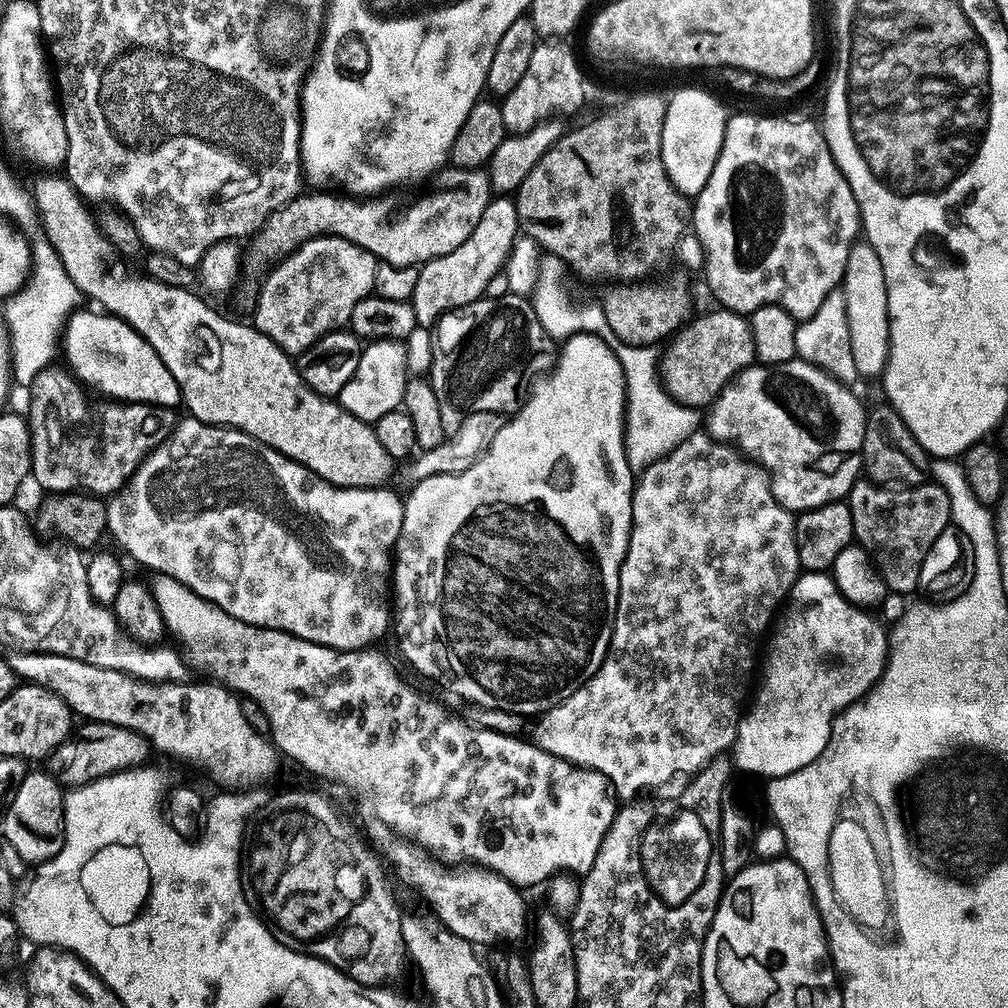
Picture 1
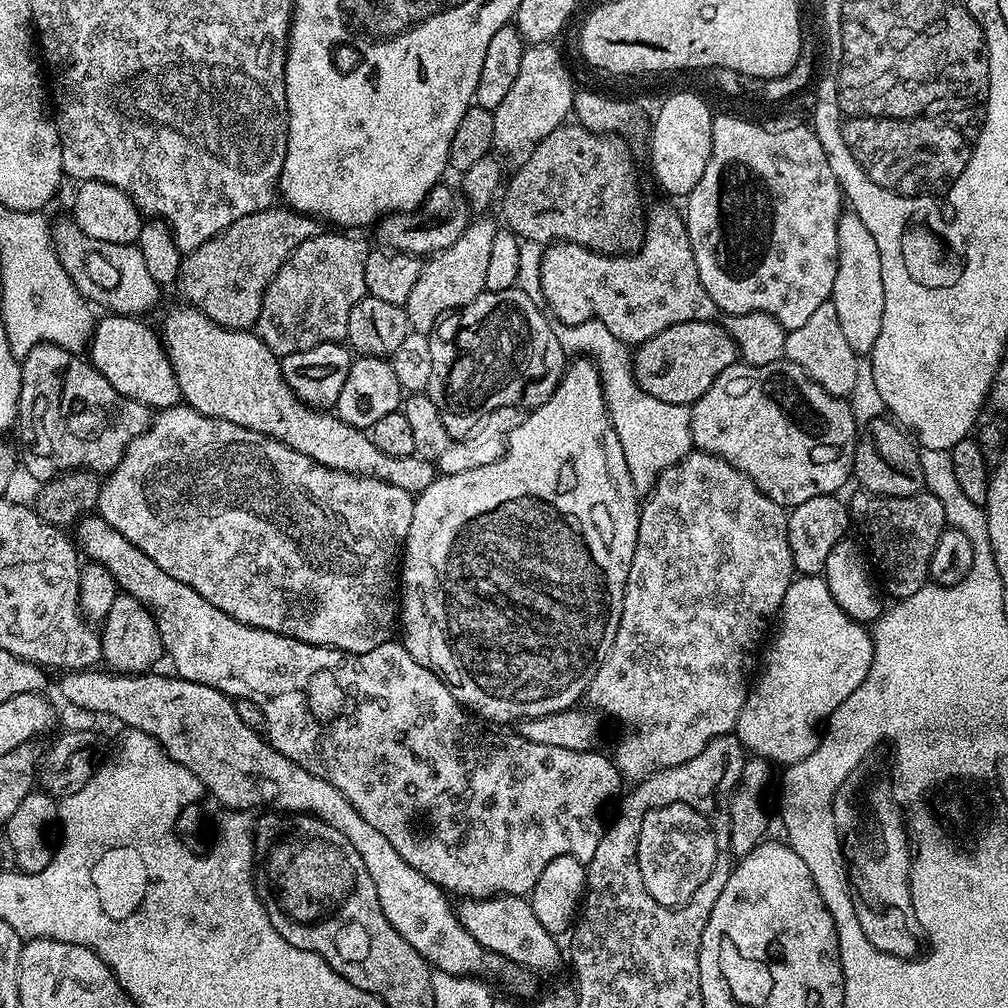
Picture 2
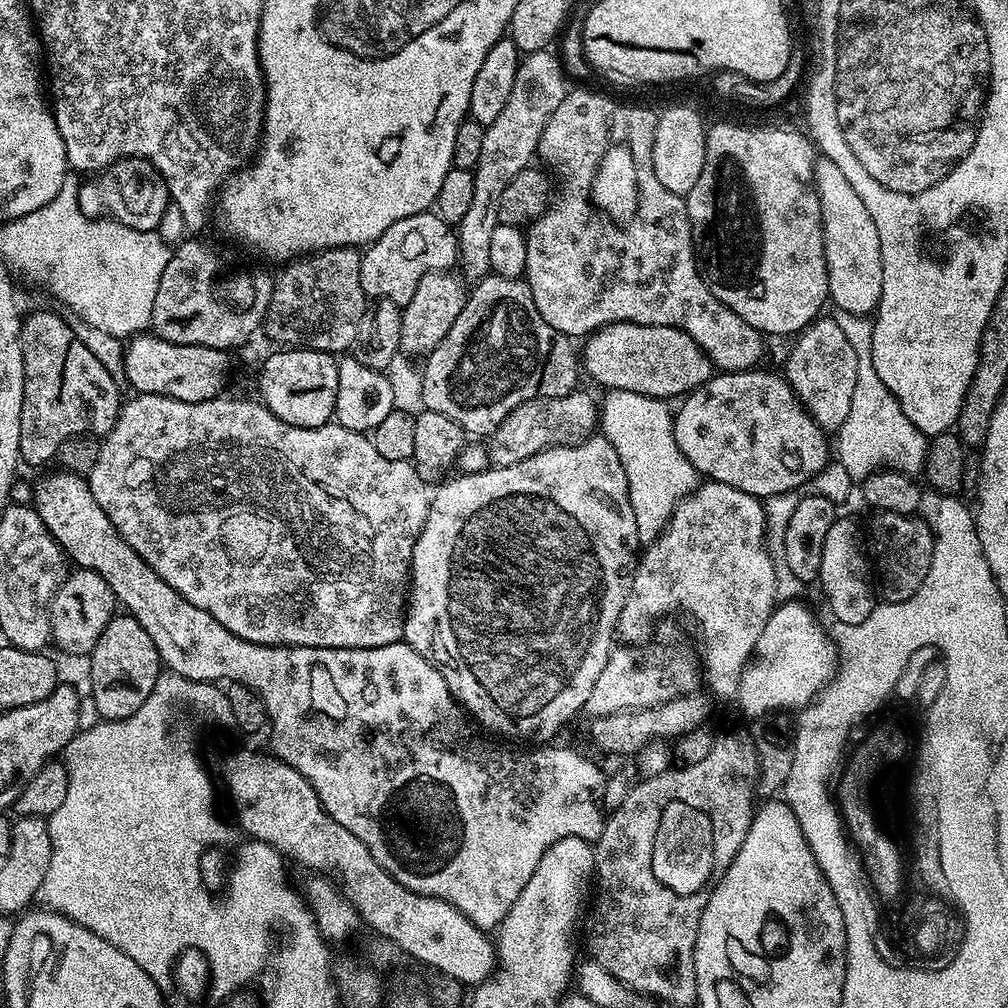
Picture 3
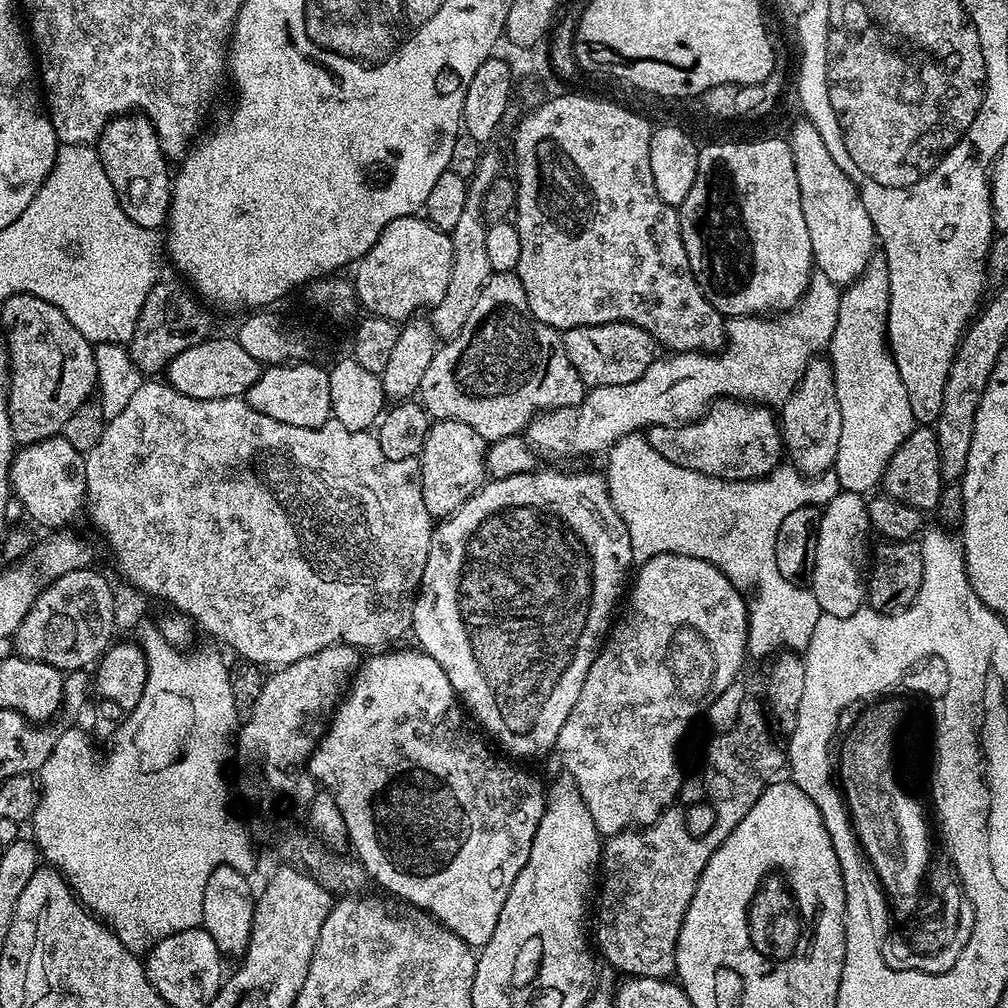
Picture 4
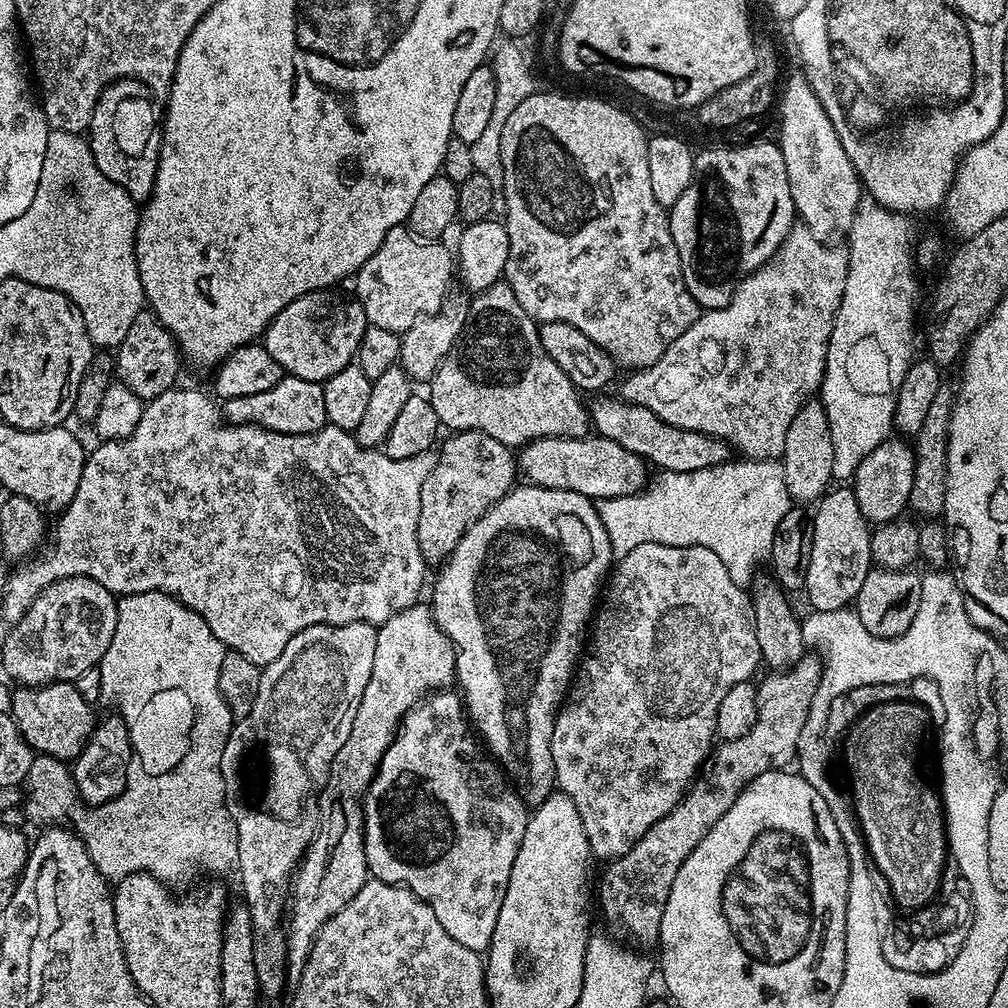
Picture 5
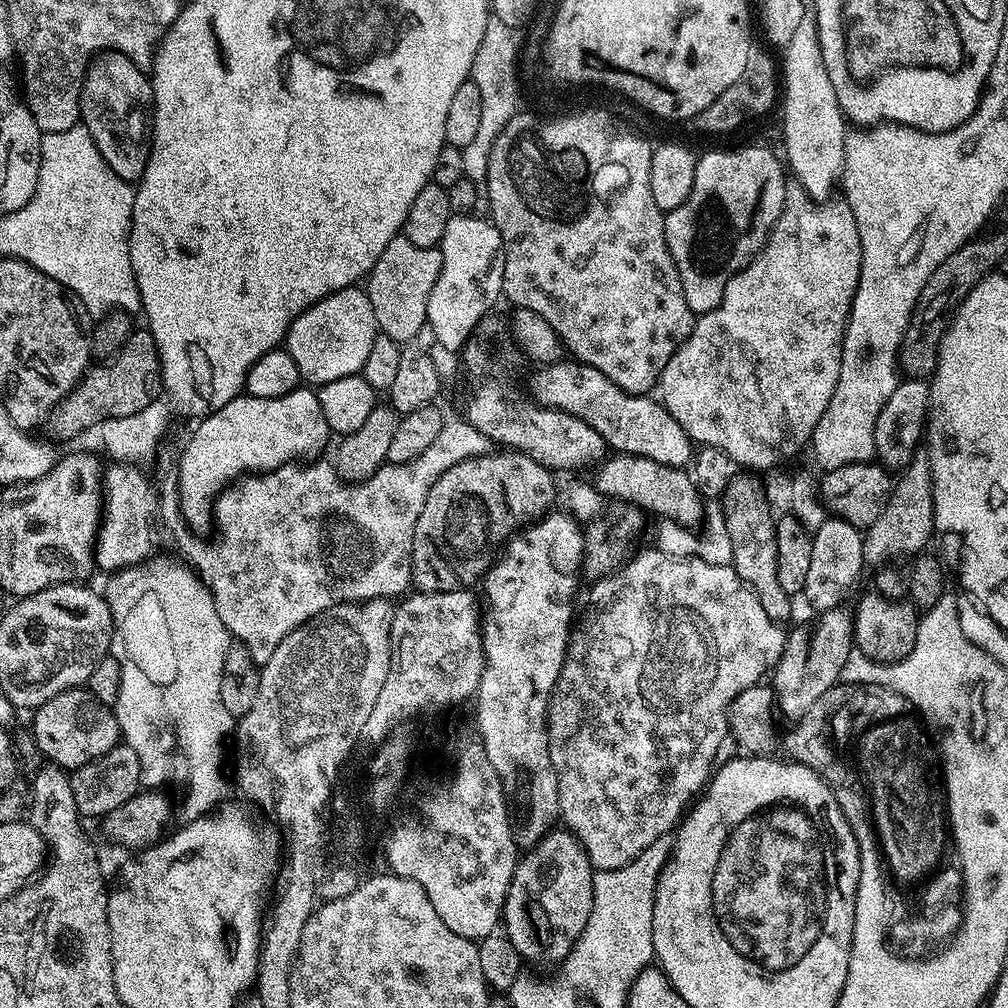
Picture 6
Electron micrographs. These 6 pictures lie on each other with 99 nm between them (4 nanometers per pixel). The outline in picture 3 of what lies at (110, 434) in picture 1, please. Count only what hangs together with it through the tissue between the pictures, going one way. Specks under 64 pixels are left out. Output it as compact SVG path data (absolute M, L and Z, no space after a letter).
M32 312L23 317L20 325L22 362L25 364L24 401L21 412L20 458L26 465L44 464L59 453L62 442L71 436L87 434L92 438L103 438L114 426L122 407L117 377L108 373L106 366L86 350L76 336L75 327L67 324L52 312Z

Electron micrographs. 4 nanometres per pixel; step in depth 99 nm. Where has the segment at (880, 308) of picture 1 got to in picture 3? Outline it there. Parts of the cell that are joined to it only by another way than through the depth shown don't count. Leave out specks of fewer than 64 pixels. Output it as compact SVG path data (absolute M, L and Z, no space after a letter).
M823 158L817 159L814 166L814 182L820 203L820 221L824 231L828 295L831 303L833 305L836 303L840 312L849 312L852 316L871 317L882 298L882 246L878 242L878 226L874 226L874 218L870 218L862 198L858 198L850 182L846 182L846 174L842 174L842 170L834 166L834 162Z

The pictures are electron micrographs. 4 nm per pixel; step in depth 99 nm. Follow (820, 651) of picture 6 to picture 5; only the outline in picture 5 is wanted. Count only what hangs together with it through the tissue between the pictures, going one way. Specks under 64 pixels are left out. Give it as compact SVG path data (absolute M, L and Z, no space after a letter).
M805 654L804 657L802 657L792 668L769 671L767 673L769 676L766 677L764 681L759 681L759 683L756 684L756 721L754 722L752 729L750 729L746 734L742 734L742 738L734 738L733 740L723 741L723 743L719 745L719 748L721 747L720 756L713 755L711 757L710 765L712 764L712 773L710 773L708 776L708 792L695 792L695 790L685 792L684 799L681 800L679 806L673 812L671 812L669 816L658 821L657 824L654 825L654 827L650 829L650 831L648 831L646 835L643 836L643 838L628 851L627 854L624 856L619 856L618 859L611 861L611 863L605 867L608 869L606 869L604 872L604 881L602 881L601 884L599 881L598 884L599 911L601 908L601 910L604 911L605 918L608 919L618 931L625 932L625 934L633 940L631 943L635 945L637 949L655 949L657 945L659 945L660 927L662 926L662 910L666 906L666 898L670 898L670 886L674 886L674 878L678 874L678 870L682 866L682 862L689 854L691 854L691 852L694 850L694 846L698 846L698 842L702 842L702 838L708 832L708 829L711 828L713 824L718 822L718 818L722 818L722 814L726 814L726 810L730 810L732 803L739 798L746 785L750 784L754 778L758 778L762 774L766 774L767 772L773 770L787 769L789 765L791 765L788 763L790 763L791 760L793 763L793 761L797 759L796 751L798 750L798 738L802 738L802 726L806 726L806 718L810 714L810 702L814 702L814 694L818 690L823 673L824 662L820 659L819 655L816 654Z

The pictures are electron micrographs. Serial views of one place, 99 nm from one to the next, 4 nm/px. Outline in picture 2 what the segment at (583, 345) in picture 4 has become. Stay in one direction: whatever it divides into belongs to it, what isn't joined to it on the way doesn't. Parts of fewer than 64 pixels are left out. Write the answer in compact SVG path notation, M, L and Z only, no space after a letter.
M703 320L671 324L666 330L654 334L645 344L639 345L632 356L632 373L638 386L654 398L671 404L695 404L714 378L730 365L737 363L736 343L730 338L723 323Z

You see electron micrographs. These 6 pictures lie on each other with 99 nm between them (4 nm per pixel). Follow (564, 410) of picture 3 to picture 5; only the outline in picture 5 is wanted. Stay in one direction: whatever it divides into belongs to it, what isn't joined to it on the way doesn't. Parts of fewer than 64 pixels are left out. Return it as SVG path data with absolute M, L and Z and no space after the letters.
M803 222L797 223L782 242L780 249L772 255L772 259L763 264L758 271L750 273L747 278L741 280L740 285L736 287L736 293L732 295L732 301L728 303L728 307L701 311L694 326L690 326L690 330L686 330L686 334L674 338L674 342L665 350L662 358L658 358L658 362L654 362L654 366L633 371L629 375L632 377L621 386L620 392L618 391L619 399L626 400L629 404L646 406L646 410L658 414L658 418L662 418L675 428L701 432L707 436L712 436L715 440L723 440L729 449L736 451L737 448L740 451L737 453L741 457L757 462L763 462L763 460L779 461L786 450L786 430L790 430L794 416L798 414L798 410L802 410L806 401L813 399L819 393L820 385L824 383L830 334L836 325L836 315L840 309L842 294L846 290L846 278L848 277L849 255L847 251L843 247L831 248L832 246L831 243L819 240Z

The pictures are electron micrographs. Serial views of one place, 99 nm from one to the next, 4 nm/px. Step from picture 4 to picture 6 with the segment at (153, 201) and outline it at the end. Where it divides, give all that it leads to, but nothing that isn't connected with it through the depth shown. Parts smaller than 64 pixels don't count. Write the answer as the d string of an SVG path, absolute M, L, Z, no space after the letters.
M101 52L84 71L84 85L80 91L80 118L82 126L94 138L94 146L98 146L98 154L118 174L118 178L129 182L139 181L146 170L150 151L150 117L152 114L152 82L149 73L126 54L121 52Z

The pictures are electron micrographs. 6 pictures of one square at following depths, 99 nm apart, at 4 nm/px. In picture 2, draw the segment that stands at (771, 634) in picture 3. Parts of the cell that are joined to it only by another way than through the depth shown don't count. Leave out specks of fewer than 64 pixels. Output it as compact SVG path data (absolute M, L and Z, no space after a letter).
M797 575L793 579L792 585L786 590L786 598L782 598L774 632L775 628L776 637L768 648L764 673L757 680L755 677L751 685L738 714L734 735L749 753L761 755L775 765L787 766L796 764L816 749L822 725L839 704L850 698L854 690L858 690L866 678L873 664L872 634L865 625L851 620L840 609L838 602L834 602L828 581L823 575Z

